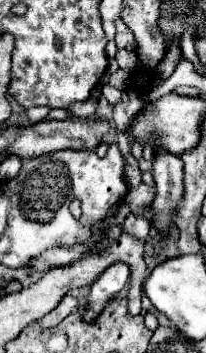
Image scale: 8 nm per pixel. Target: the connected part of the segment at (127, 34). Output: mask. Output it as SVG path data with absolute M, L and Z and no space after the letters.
M116 20L114 24L116 24L116 38L114 38L116 46L118 48L126 48L126 50L136 50L134 34L128 30L128 26L122 20Z

